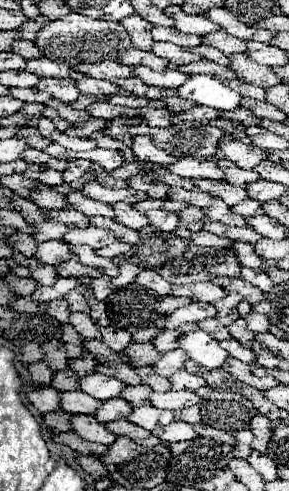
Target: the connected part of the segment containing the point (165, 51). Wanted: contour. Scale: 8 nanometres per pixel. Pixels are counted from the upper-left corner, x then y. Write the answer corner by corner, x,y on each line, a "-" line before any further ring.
156,41
152,51
154,51
156,55
160,55
160,57
170,59
174,65
186,65
186,63
194,63
194,61
202,59
200,55
190,53
188,49
184,49
184,47
180,47
180,45
174,45
174,43
164,43
164,41

